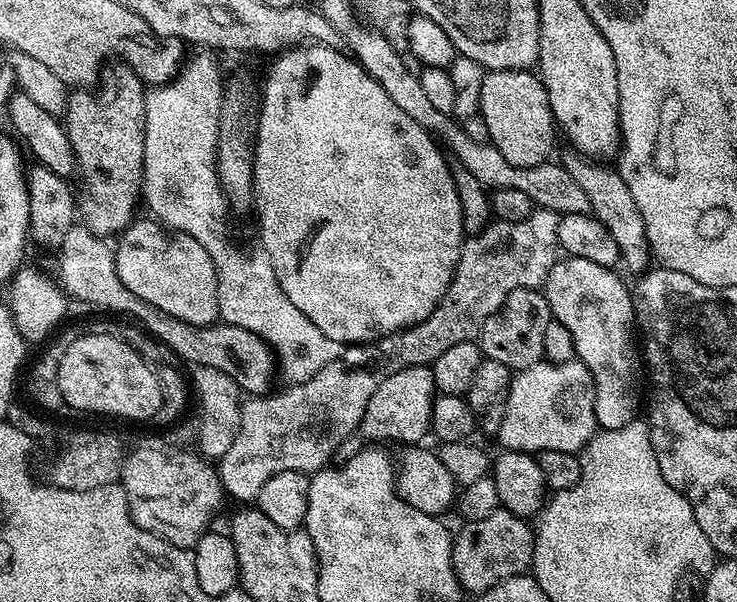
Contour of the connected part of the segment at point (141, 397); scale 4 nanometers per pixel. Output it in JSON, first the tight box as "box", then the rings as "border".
{"box":[58,334,163,421],"border":[[[86,334],[66,350],[62,362],[58,362],[58,390],[62,390],[69,409],[121,416],[124,420],[151,421],[163,402],[157,369],[131,344],[106,334]]]}

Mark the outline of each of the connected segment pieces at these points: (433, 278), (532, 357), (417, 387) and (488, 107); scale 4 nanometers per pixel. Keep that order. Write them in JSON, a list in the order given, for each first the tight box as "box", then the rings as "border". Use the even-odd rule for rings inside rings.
[{"box":[252,44,466,346],"border":[[[305,44],[281,51],[275,57],[277,60],[268,68],[268,77],[264,80],[264,88],[262,84],[262,95],[258,100],[252,191],[254,212],[260,215],[259,243],[274,266],[274,274],[286,298],[290,298],[290,302],[294,302],[294,306],[298,306],[298,310],[302,310],[302,314],[306,314],[306,318],[310,318],[310,322],[326,334],[326,338],[339,346],[351,346],[379,341],[381,336],[391,336],[393,332],[413,328],[425,320],[450,286],[466,231],[463,228],[462,205],[441,145],[437,143],[428,148],[428,144],[396,144],[396,128],[400,128],[400,136],[408,136],[404,128],[416,128],[418,122],[394,103],[390,94],[386,94],[386,90],[370,78],[370,74],[366,74],[357,60],[344,54],[341,49],[327,48],[324,44]],[[388,152],[396,152],[396,160],[392,160],[392,176],[388,176]]]},{"box":[478,288,553,370],"border":[[[519,288],[502,302],[502,306],[480,331],[478,343],[487,359],[503,364],[513,370],[529,368],[544,359],[546,326],[553,320],[551,308],[543,291],[534,288]]]},{"box":[358,365,437,446],"border":[[[429,365],[406,367],[397,374],[392,374],[382,382],[374,392],[363,415],[358,432],[368,442],[392,440],[410,446],[421,443],[424,436],[431,431],[433,402],[437,396],[436,383]]]},{"box":[480,71,558,166],"border":[[[535,71],[484,72],[480,117],[490,130],[490,143],[514,166],[538,166],[549,159],[558,137],[558,125],[550,110],[550,98]]]}]

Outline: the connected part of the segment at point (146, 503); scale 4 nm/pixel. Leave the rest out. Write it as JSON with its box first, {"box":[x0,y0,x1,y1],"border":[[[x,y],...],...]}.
{"box":[122,448,226,550],"border":[[[180,448],[131,449],[124,457],[122,487],[138,527],[189,550],[213,527],[212,519],[226,501],[219,471],[204,456]]]}

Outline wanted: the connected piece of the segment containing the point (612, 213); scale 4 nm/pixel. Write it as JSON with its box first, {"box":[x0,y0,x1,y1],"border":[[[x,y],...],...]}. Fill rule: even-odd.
{"box":[558,146,654,274],"border":[[[571,146],[565,149],[565,152],[558,156],[558,162],[564,167],[566,174],[570,174],[570,178],[574,178],[574,182],[578,182],[582,190],[586,190],[586,198],[590,198],[592,207],[591,215],[601,220],[606,230],[610,230],[614,242],[618,242],[623,267],[628,267],[630,271],[636,272],[635,274],[649,271],[654,255],[650,242],[646,238],[648,224],[642,222],[642,210],[635,204],[630,186],[626,186],[626,182],[620,177],[615,167],[607,168],[604,165],[607,163],[591,156],[583,156]]]}

